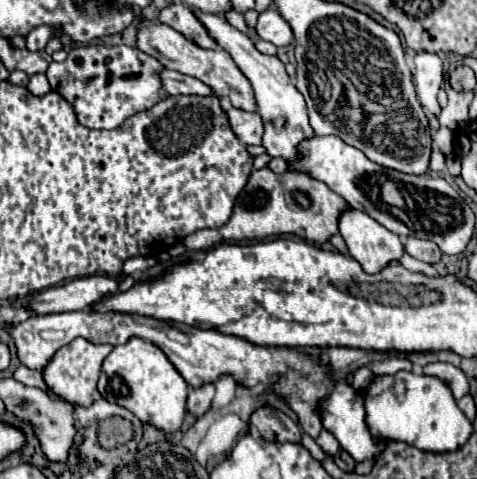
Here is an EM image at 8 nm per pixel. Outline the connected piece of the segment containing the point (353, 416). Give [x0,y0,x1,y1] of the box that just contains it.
[320,381,384,463]

